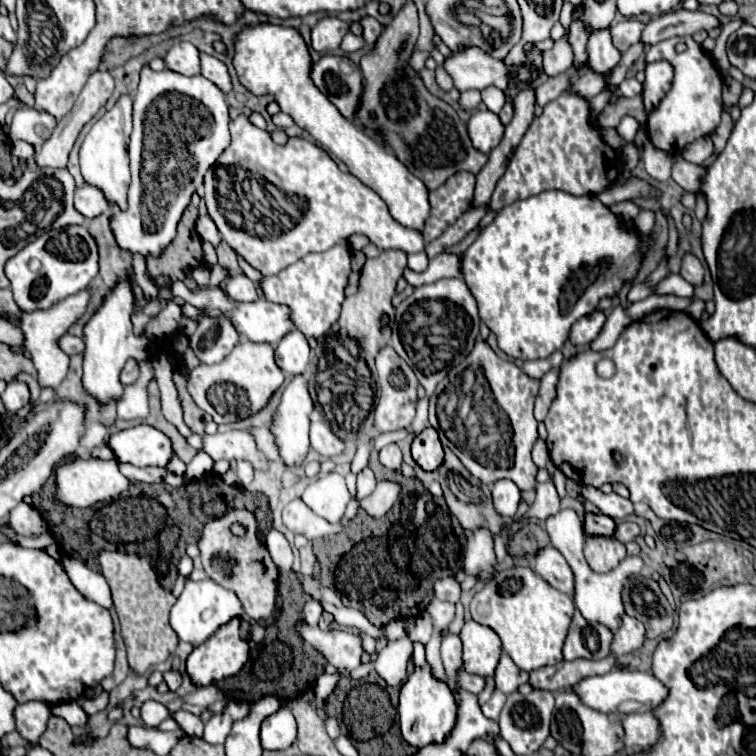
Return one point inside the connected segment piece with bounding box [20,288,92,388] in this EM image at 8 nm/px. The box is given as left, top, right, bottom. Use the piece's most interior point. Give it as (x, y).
(41, 329)

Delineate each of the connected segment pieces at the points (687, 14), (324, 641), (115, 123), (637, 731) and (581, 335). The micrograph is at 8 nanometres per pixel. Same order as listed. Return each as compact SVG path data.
M674 10L668 14L658 16L656 20L652 20L650 24L646 24L644 32L642 32L642 42L646 44L656 44L660 40L672 38L672 36L688 36L694 34L698 30L712 30L718 28L720 20L712 14L706 12L690 12L690 10Z
M302 622L296 624L296 630L302 634L306 642L310 642L316 650L320 650L332 666L336 666L346 676L360 664L360 656L364 650L358 634L350 634L344 630L322 632L320 628L312 628Z
M122 96L112 110L108 110L86 134L80 148L80 170L88 184L94 184L110 204L126 208L126 190L130 186L128 166L128 136L132 132L132 96Z
M652 712L626 714L624 722L624 744L628 754L644 752L660 740L660 720Z
M594 310L590 316L582 316L582 320L576 320L570 328L570 342L574 346L590 344L602 330L604 322L606 322L606 316L600 310Z

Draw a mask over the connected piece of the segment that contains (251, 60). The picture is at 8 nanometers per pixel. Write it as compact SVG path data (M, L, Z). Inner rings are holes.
M262 24L242 30L236 38L234 68L240 82L256 96L272 94L280 110L294 118L300 128L306 128L322 148L338 156L348 170L368 188L372 188L388 206L392 218L406 228L424 232L424 224L430 216L428 188L414 176L390 150L382 148L372 136L368 136L358 124L348 122L334 104L312 84L310 80L310 54L294 28Z

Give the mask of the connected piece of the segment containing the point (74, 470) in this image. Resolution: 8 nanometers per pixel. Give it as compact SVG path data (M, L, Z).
M74 460L56 470L56 484L58 484L56 498L60 502L78 508L88 508L96 502L116 498L120 492L124 492L130 486L130 480L122 476L114 460Z

